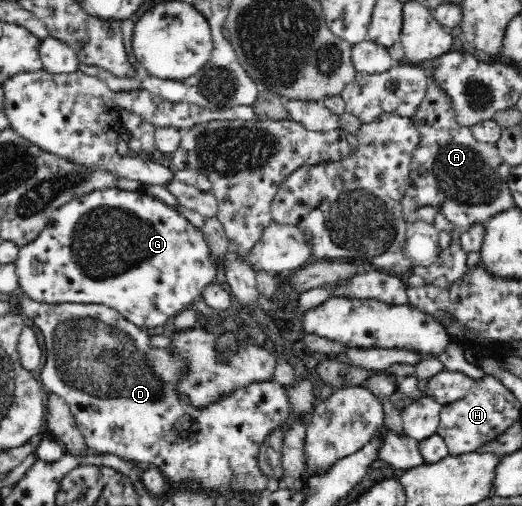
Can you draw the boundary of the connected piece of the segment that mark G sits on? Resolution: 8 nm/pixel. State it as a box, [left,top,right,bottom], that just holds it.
[16,187,216,328]

